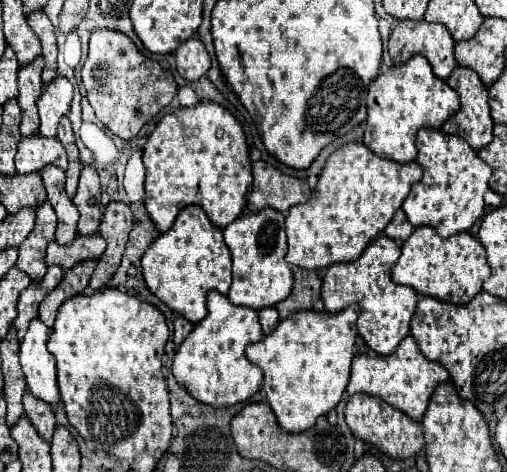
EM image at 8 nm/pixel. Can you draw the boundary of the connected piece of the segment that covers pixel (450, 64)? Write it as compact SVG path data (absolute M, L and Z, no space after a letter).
M400 21L390 35L390 43L388 43L388 51L390 57L394 59L394 63L404 63L408 61L412 55L424 55L432 69L434 75L440 79L448 79L450 73L456 67L456 59L454 59L454 39L448 35L448 29L442 23L428 23L428 21Z

